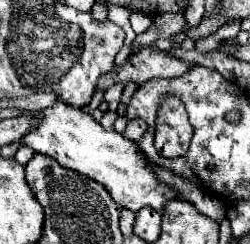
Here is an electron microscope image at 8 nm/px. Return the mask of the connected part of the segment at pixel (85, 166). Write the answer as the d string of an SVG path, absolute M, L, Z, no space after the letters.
M57 100L51 108L43 110L43 118L37 130L29 132L21 142L31 146L39 154L55 158L61 166L93 178L95 182L105 186L105 190L109 190L111 198L121 208L127 208L131 212L139 212L141 208L149 206L163 214L169 200L181 198L171 186L165 186L165 182L155 178L151 162L141 156L135 142L123 138L115 130L105 130L103 126L99 126L85 108L75 110L73 106Z

